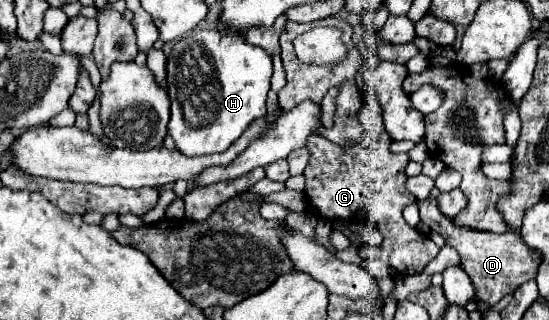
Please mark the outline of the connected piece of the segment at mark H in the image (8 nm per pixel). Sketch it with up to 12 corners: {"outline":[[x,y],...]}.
{"outline":[[192,30],[166,64],[168,132],[224,152],[266,114],[272,58]]}

